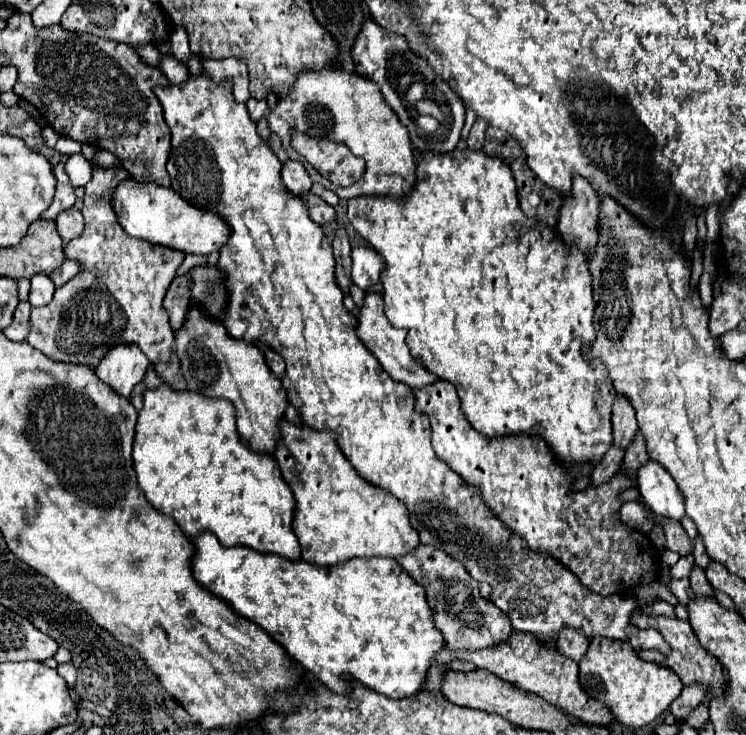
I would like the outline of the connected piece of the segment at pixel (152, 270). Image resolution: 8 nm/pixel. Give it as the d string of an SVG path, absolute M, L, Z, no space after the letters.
M93 167L93 179L85 185L85 197L81 209L85 219L83 231L77 239L63 245L65 259L75 259L81 265L81 269L71 281L67 281L63 287L55 291L55 297L49 305L43 305L41 309L33 309L41 313L41 325L39 327L31 325L27 343L31 343L35 349L39 349L41 353L45 353L55 361L83 363L89 367L97 367L103 355L119 343L137 343L151 363L167 361L171 357L173 331L167 323L167 311L163 311L163 297L175 277L177 267L183 263L185 253L171 247L135 239L123 231L113 211L113 191L127 177L129 173L123 167L111 167L111 169Z

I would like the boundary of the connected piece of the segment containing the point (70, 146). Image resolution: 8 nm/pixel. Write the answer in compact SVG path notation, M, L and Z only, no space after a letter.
M60 136L59 140L57 141L54 149L61 154L71 156L74 153L81 152L81 143L69 138Z

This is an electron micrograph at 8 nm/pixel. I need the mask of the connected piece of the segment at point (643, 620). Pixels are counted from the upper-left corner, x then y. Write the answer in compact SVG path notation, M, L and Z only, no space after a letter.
M635 609L633 615L631 615L631 623L633 623L635 627L639 627L639 629L647 629L647 627L657 629L657 631L663 635L663 639L669 643L669 647L671 647L669 655L663 655L663 653L657 651L657 649L653 649L653 651L641 651L641 649L637 649L637 655L639 655L641 659L645 659L645 661L655 661L655 663L661 663L661 665L671 667L671 669L679 675L679 679L683 681L683 685L687 685L687 683L707 683L707 685L711 685L711 691L707 693L707 699L719 697L719 695L725 691L725 679L723 679L723 667L721 667L721 663L719 663L711 653L707 653L707 651L701 647L699 639L695 637L691 625L689 625L689 621L681 621L681 619L677 619L677 617L649 615L649 613L645 615L645 613L641 613L639 609Z

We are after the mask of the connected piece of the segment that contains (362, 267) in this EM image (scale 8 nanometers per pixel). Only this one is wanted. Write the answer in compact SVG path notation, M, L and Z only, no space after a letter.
M355 247L353 253L353 283L363 291L375 285L381 277L383 259L371 247Z

